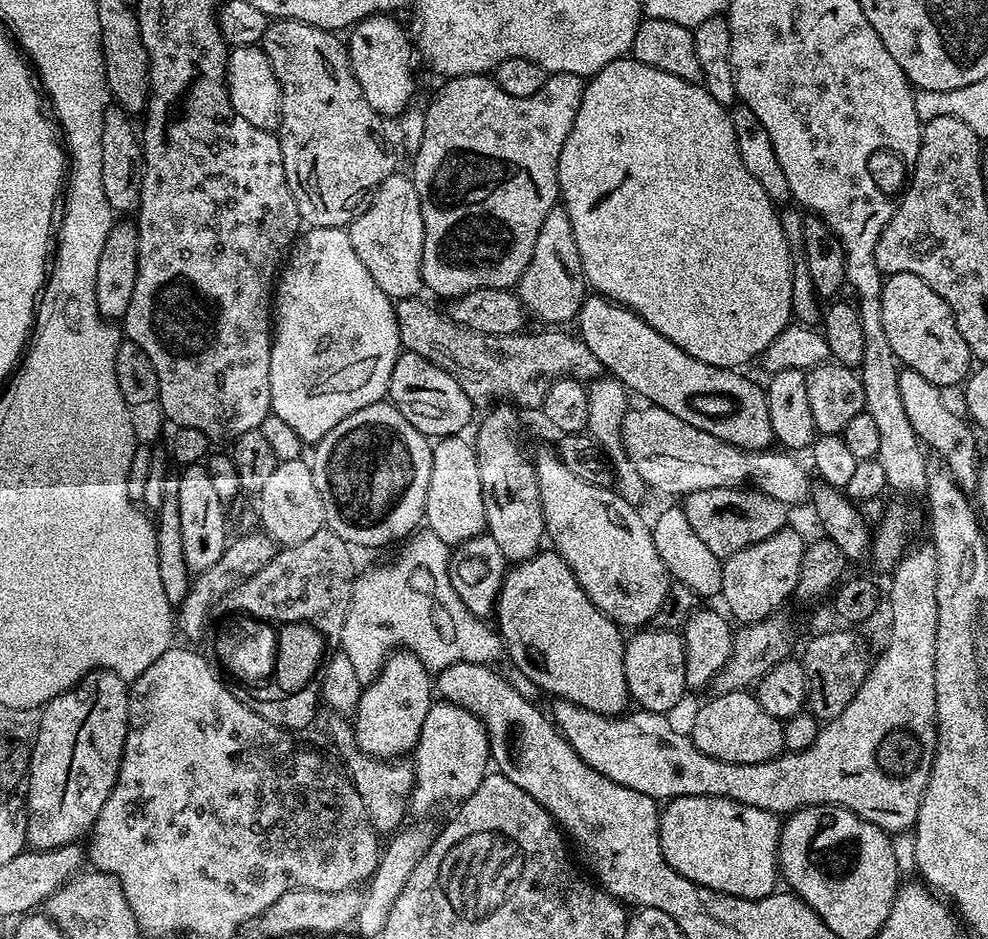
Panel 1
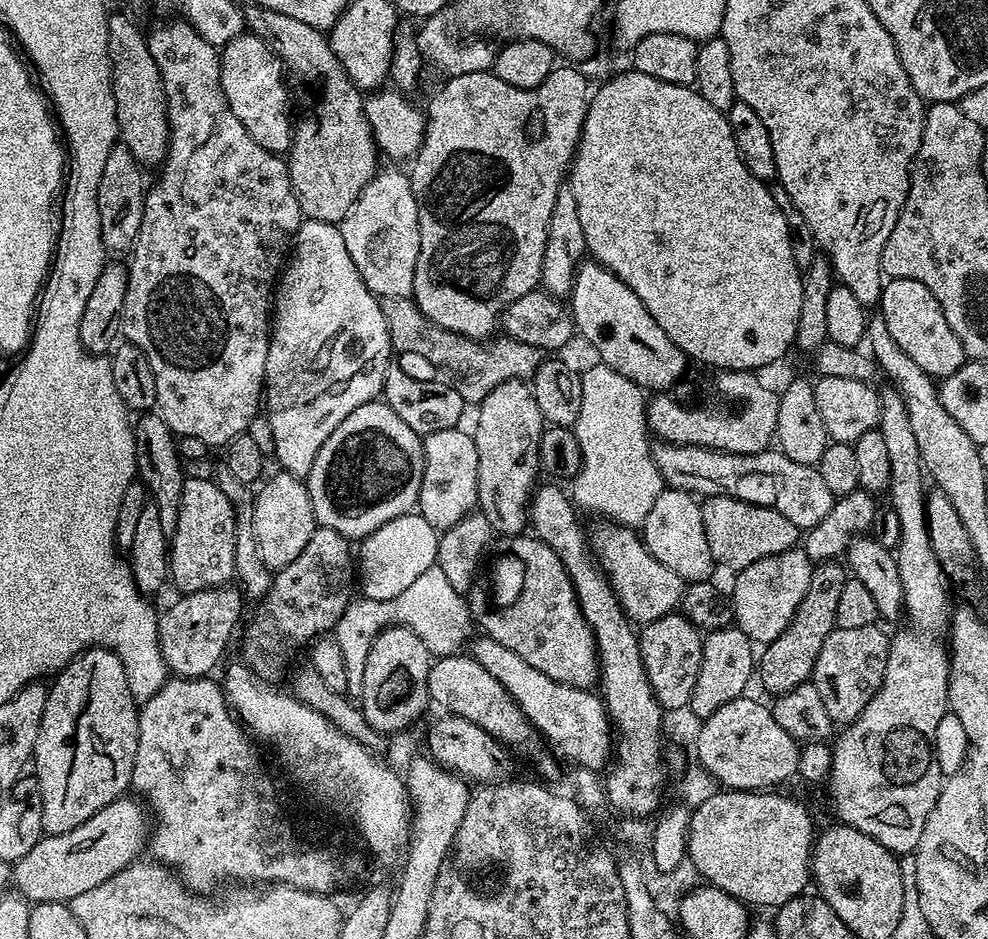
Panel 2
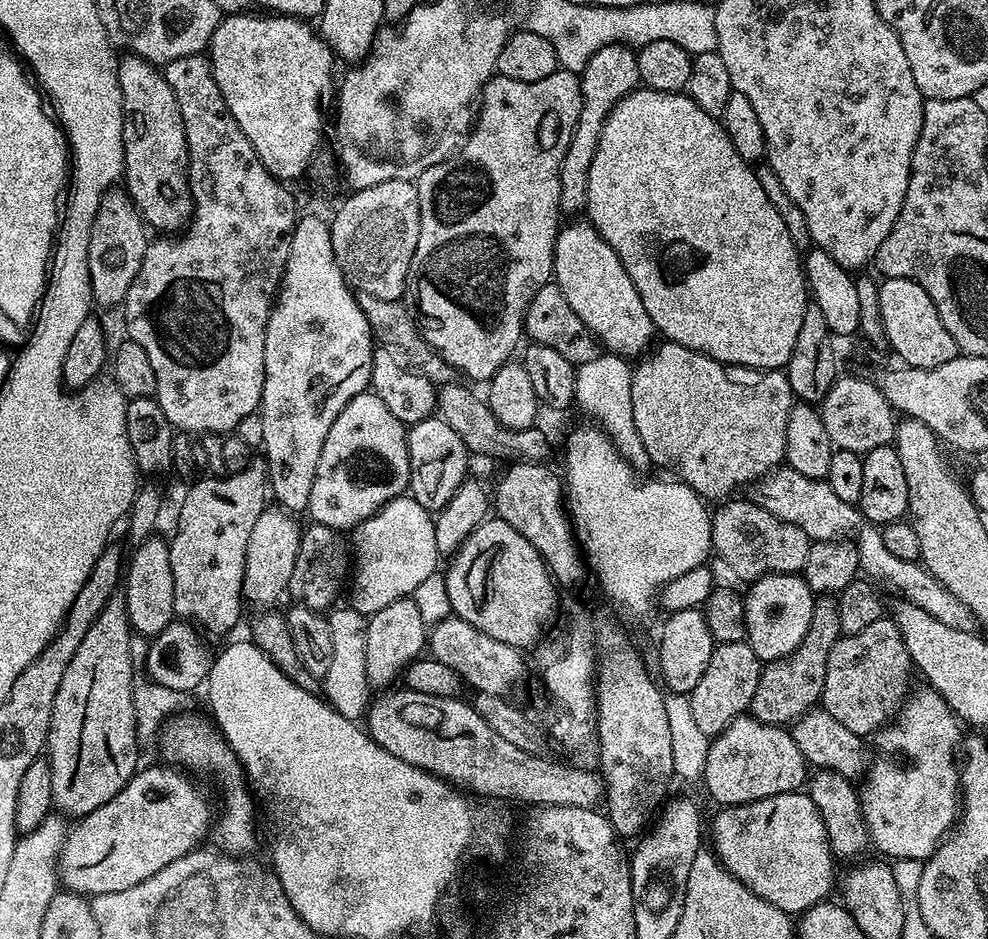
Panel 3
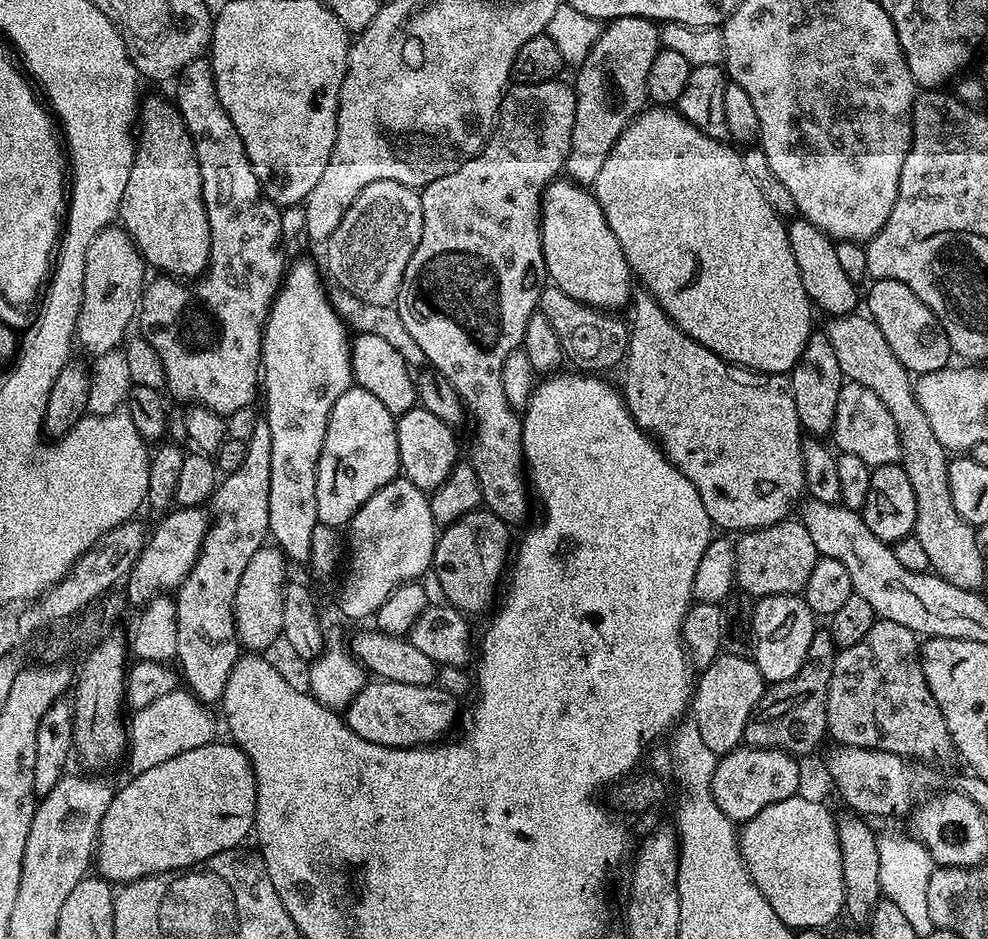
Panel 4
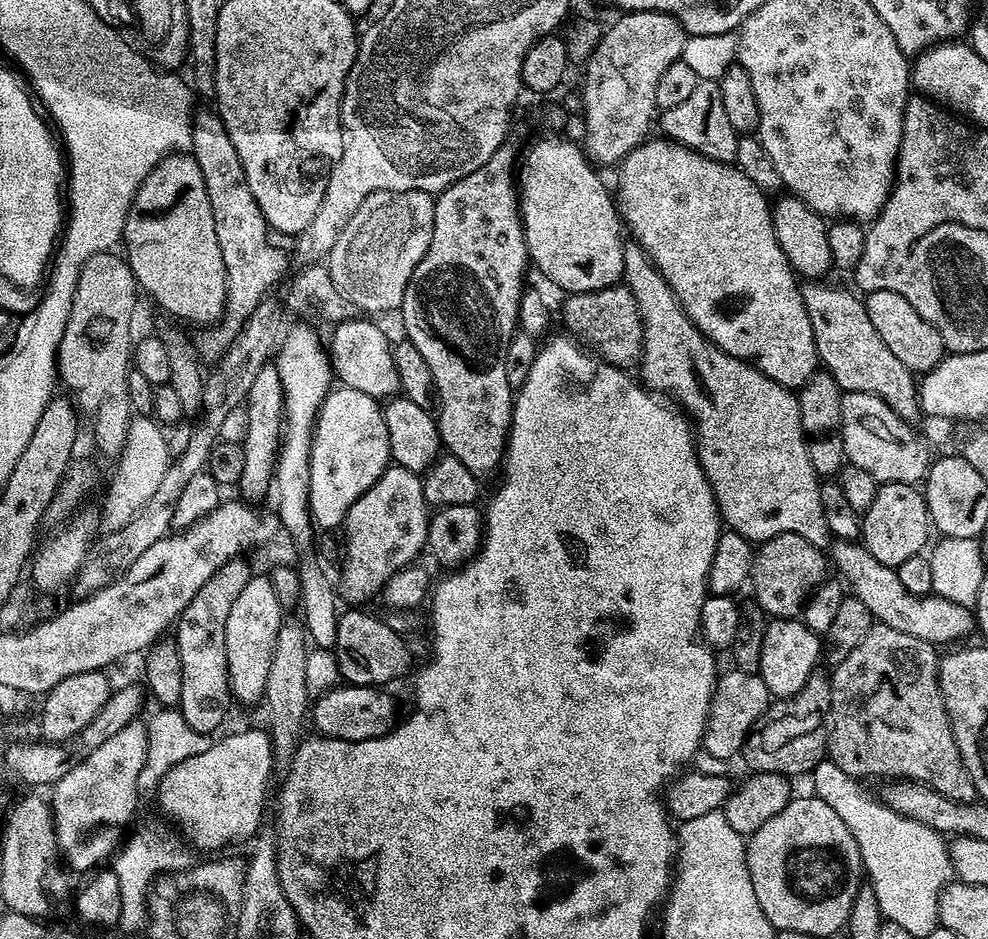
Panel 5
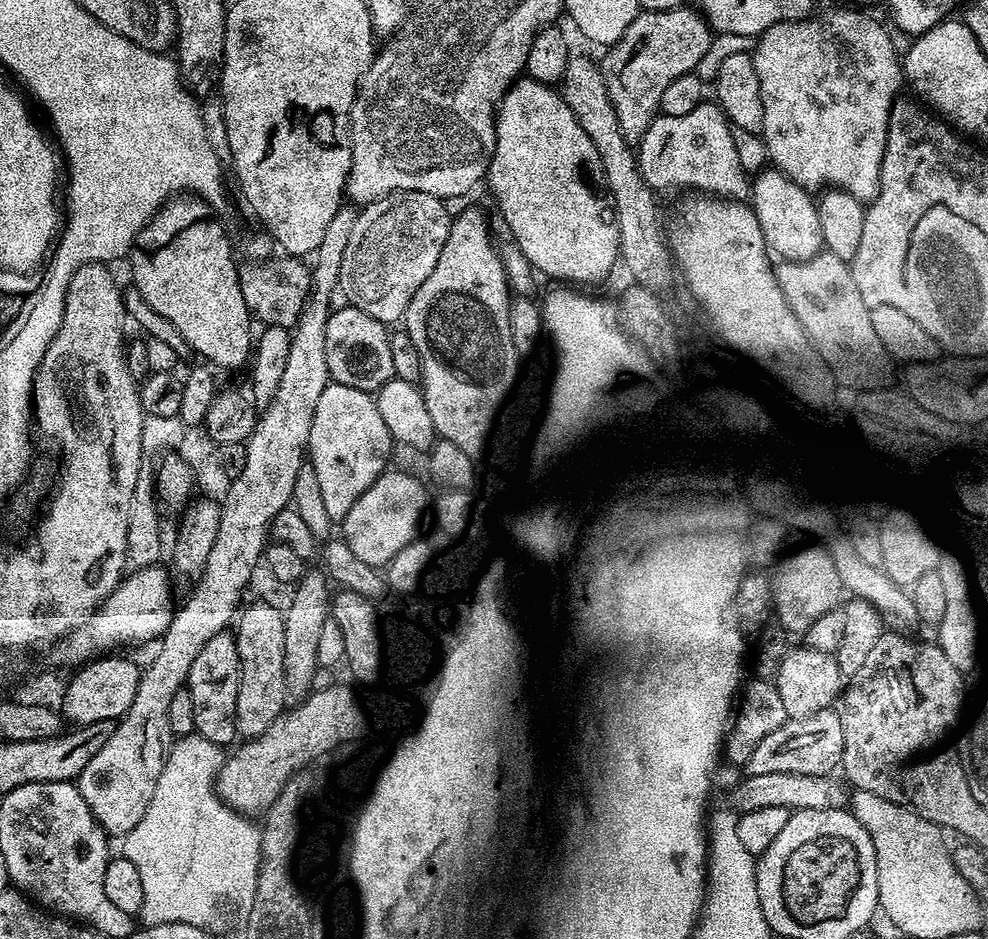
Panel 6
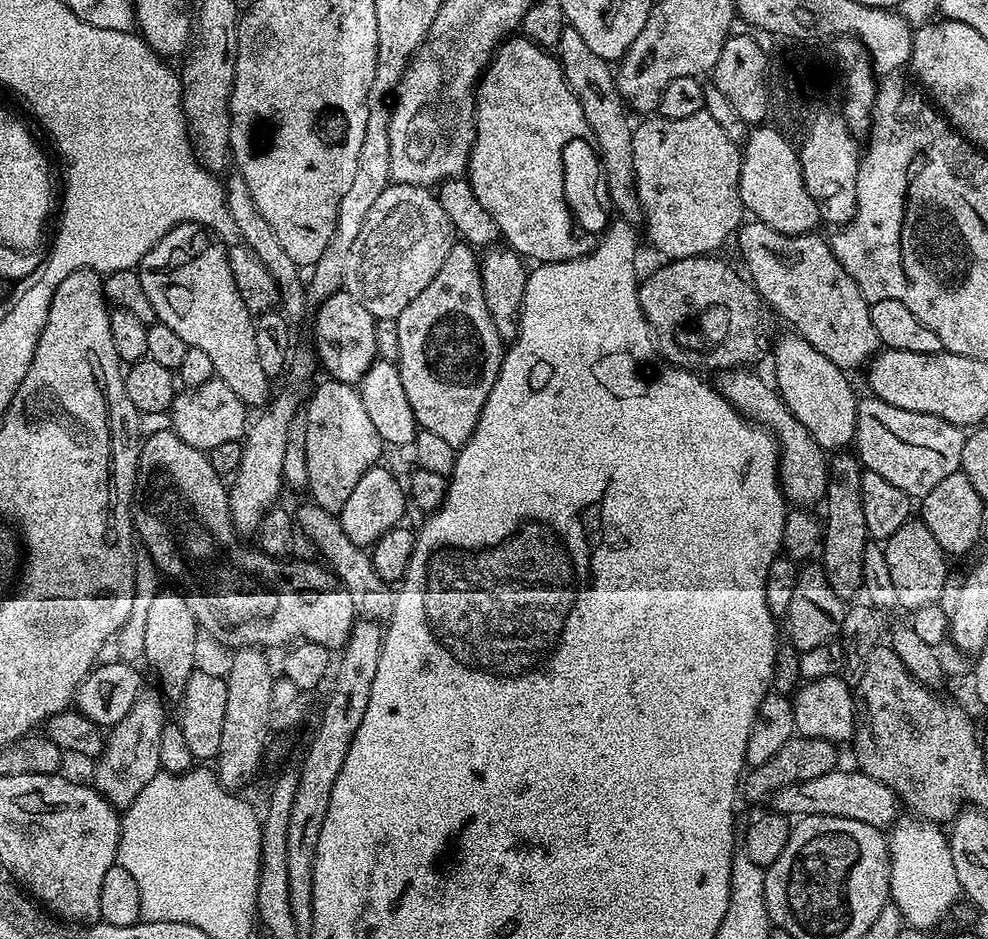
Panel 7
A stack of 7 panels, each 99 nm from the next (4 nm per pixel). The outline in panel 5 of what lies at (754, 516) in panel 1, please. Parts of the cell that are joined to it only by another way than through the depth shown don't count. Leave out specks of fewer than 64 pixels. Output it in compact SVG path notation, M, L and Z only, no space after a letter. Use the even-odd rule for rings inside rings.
M778 534L763 541L755 549L752 557L750 577L751 595L762 610L772 618L796 618L803 613L804 605L811 599L816 588L826 579L829 561L824 561L825 553L815 548L806 538L798 534Z

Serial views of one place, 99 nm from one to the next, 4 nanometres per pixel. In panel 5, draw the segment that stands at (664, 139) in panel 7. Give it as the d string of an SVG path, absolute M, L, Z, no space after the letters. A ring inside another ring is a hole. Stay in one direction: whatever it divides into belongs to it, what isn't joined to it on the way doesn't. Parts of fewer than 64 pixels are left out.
M701 80L694 86L690 98L679 106L663 109L658 116L658 128L663 135L675 144L693 148L711 160L725 162L735 161L740 136L730 126L730 118L726 118L726 109L722 106L722 90L718 80Z

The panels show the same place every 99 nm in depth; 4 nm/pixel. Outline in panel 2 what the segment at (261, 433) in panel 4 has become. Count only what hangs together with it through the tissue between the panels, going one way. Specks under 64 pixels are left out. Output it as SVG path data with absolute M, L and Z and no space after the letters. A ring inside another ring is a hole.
M185 479L182 502L178 510L178 526L170 536L171 583L176 583L177 593L187 594L231 585L235 575L235 510L229 498L222 494L211 479Z

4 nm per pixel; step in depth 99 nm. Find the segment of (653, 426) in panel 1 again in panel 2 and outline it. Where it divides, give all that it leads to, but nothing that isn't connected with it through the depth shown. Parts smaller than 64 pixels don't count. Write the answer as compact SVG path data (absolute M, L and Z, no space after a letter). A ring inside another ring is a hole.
M660 442L652 448L652 456L668 488L691 492L697 498L729 496L758 506L774 507L778 514L790 518L790 522L801 530L818 526L818 522L830 514L834 503L832 491L826 487L819 467L794 462L779 450L765 450L747 456L717 448Z

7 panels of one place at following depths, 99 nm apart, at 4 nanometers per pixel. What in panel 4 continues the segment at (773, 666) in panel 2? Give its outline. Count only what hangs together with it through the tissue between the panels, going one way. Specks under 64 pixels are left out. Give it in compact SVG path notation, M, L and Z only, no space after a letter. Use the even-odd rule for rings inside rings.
M817 630L810 642L810 651L802 670L786 682L768 684L764 689L752 717L746 722L743 743L750 748L777 748L790 752L797 758L804 758L823 740L826 740L828 719L826 718L826 698L830 690L830 674L834 674L837 646L828 630Z

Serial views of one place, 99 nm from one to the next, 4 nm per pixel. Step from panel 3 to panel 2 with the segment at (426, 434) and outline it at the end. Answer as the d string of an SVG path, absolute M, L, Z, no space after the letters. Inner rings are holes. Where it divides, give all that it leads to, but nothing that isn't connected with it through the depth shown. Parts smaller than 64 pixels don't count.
M463 427L447 428L446 430L438 430L437 432L429 432L423 437L424 441L424 473L422 474L422 486L420 487L420 503L418 505L419 515L426 518L426 522L430 522L430 526L434 526L437 530L443 530L454 526L456 522L462 522L462 518L468 515L477 507L476 495L478 494L478 450L476 449L476 437L471 431L463 432Z

